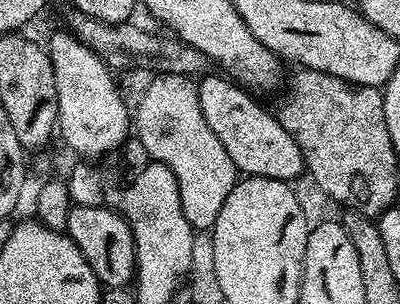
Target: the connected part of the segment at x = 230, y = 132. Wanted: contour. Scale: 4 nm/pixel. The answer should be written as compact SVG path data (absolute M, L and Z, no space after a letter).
M203 75L197 81L200 110L204 114L204 122L208 122L212 134L220 138L220 146L228 150L228 158L232 158L239 173L287 182L294 182L298 175L302 176L302 150L294 136L284 130L277 115L273 111L269 112L264 105L257 104L250 97L253 95L233 79L225 75L210 75Z

